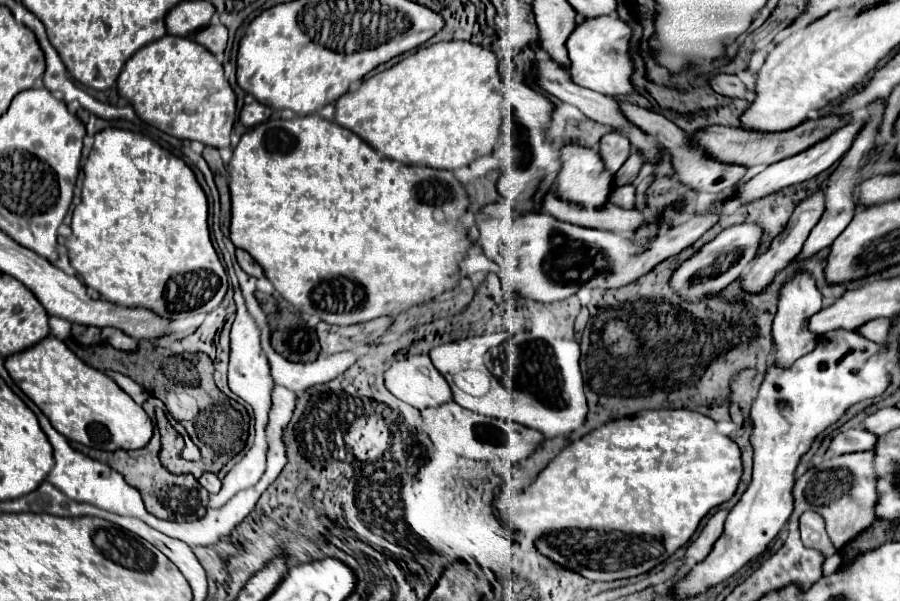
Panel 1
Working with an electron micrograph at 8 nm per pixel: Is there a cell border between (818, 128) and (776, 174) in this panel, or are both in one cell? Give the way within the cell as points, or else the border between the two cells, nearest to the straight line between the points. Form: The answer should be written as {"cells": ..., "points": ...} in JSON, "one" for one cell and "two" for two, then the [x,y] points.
{"cells":"two","points":[[768,166],[811,148],[816,142],[827,138],[829,133],[845,125],[845,121]]}

